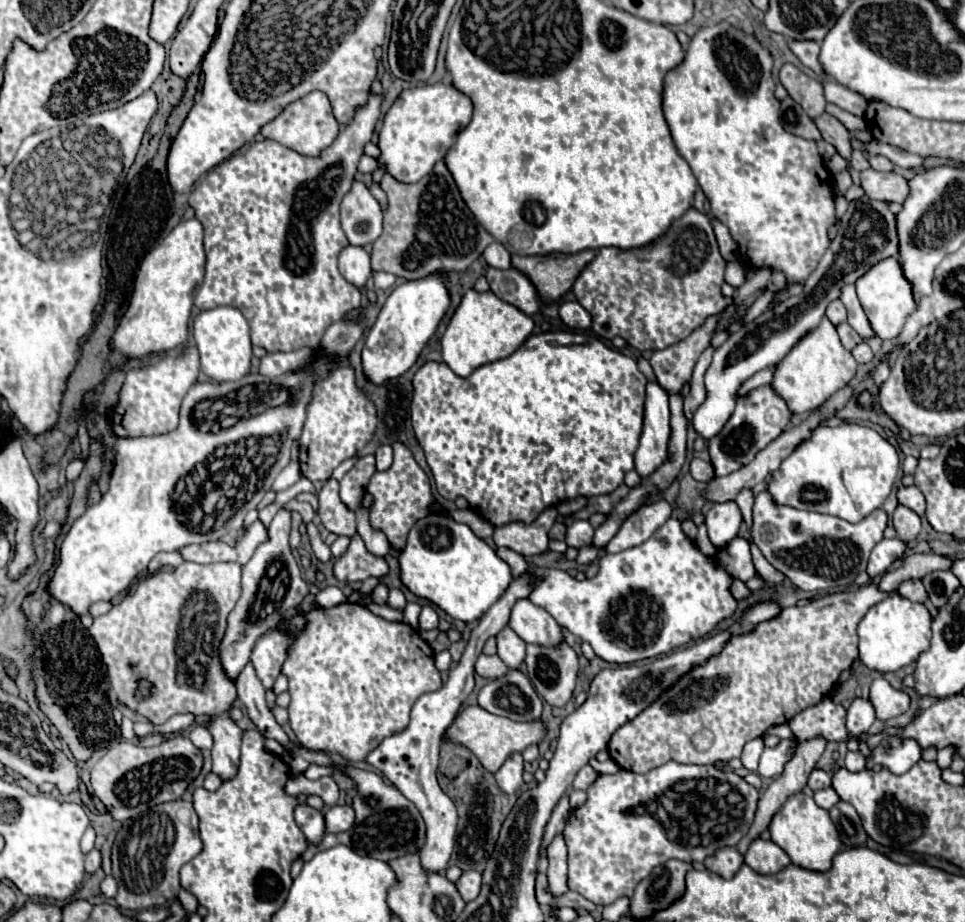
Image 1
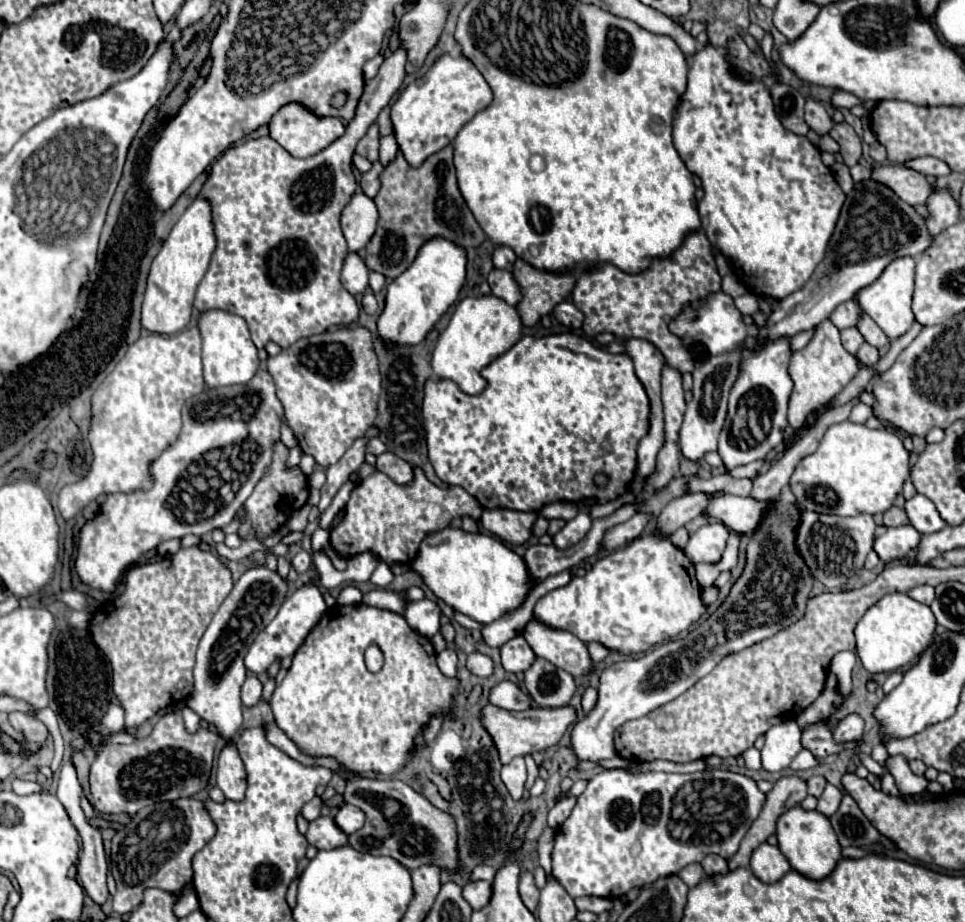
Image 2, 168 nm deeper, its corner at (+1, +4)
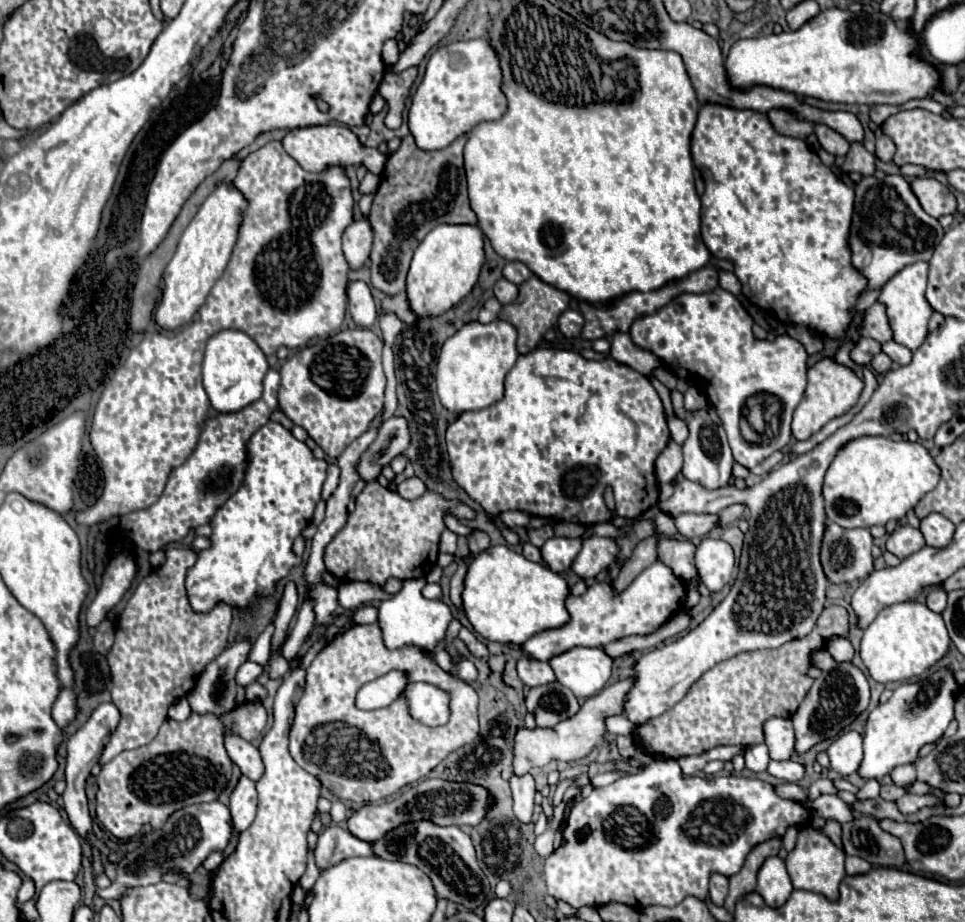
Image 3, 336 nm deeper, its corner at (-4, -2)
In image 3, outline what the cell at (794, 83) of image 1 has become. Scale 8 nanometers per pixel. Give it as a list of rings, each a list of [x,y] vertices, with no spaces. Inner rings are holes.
[[[814,124],[814,134],[816,134],[820,146],[834,156],[844,156],[850,148],[848,140],[842,134],[838,134],[836,130],[828,128],[826,124]]]

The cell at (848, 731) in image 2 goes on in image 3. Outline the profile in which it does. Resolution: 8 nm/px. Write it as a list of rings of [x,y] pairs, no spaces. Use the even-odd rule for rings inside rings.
[[[850,730],[834,740],[828,748],[830,766],[842,776],[848,776],[860,768],[862,762],[862,734]]]

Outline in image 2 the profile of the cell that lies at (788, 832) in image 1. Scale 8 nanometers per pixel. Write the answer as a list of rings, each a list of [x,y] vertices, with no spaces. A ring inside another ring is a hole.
[[[799,804],[789,808],[777,822],[777,838],[779,838],[779,850],[789,860],[791,870],[803,874],[809,880],[827,878],[841,860],[841,846],[837,842],[835,830],[831,822],[817,810],[805,812]]]

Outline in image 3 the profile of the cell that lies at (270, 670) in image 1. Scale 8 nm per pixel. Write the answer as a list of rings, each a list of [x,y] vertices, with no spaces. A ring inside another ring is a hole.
[[[244,662],[242,664],[242,668],[238,670],[238,676],[236,676],[236,680],[238,680],[238,684],[240,686],[246,686],[246,684],[250,684],[250,682],[254,682],[260,674],[264,672],[264,666],[260,666],[260,664],[256,664],[256,662]]]

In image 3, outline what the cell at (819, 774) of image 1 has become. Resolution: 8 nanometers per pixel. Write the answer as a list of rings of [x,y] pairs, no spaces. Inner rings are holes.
[[[822,794],[812,802],[812,816],[834,818],[838,822],[852,820],[852,812],[848,810],[846,802],[842,802],[838,796],[828,796],[828,794]]]

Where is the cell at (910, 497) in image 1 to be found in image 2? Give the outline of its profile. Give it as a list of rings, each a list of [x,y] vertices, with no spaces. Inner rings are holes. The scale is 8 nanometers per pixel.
[[[917,494],[915,498],[905,502],[905,512],[907,512],[907,518],[909,518],[911,526],[919,534],[933,534],[933,532],[947,526],[947,522],[939,516],[935,504],[921,494]]]

